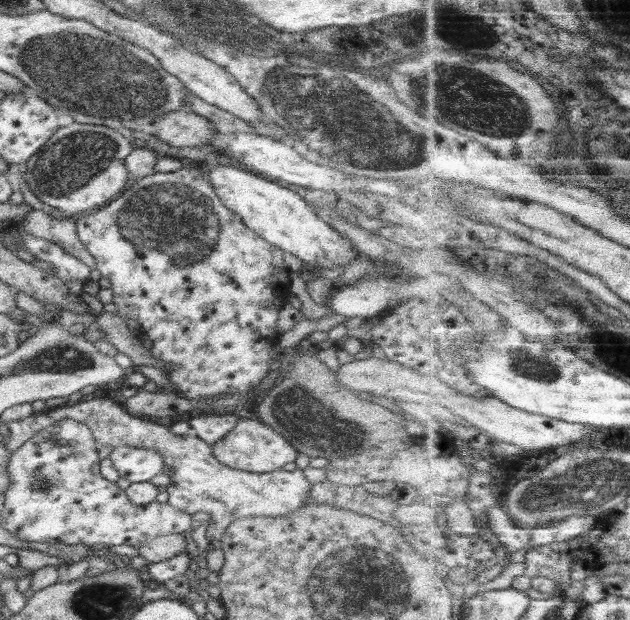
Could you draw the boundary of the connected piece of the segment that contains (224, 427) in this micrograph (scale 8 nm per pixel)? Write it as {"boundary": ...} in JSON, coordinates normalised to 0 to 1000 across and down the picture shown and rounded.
{"boundary":[[[333,665],[329,671],[306,673],[300,677],[300,684],[311,694],[314,706],[338,718],[362,700],[379,676],[378,671],[371,671],[371,665]]]}

